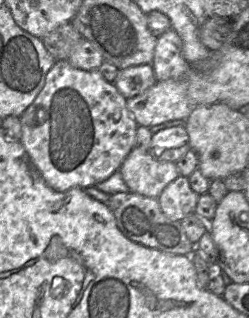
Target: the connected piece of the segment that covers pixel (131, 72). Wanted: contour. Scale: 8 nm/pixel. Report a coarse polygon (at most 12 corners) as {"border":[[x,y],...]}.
{"border":[[152,65],[118,70],[112,83],[124,98],[156,82]]}

